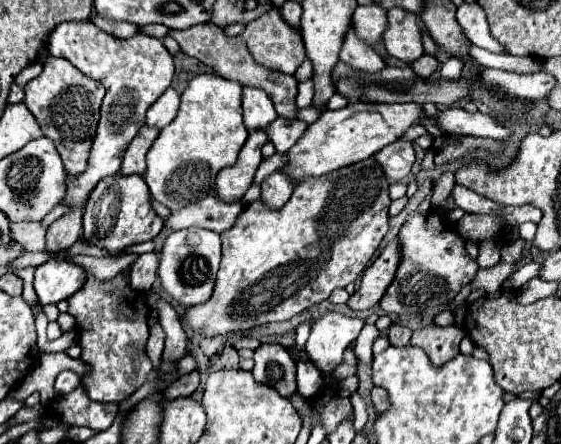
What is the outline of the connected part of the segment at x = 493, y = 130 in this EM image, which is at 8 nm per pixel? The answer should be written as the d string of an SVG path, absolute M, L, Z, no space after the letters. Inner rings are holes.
M449 107L441 111L439 127L445 133L459 133L459 135L477 135L477 137L491 137L491 139L509 139L513 131L499 123L495 117L485 113L467 113L459 107Z

